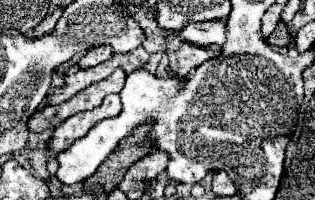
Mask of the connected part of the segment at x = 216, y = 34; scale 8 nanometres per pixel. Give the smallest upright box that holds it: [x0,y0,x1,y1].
[180,20,226,46]

